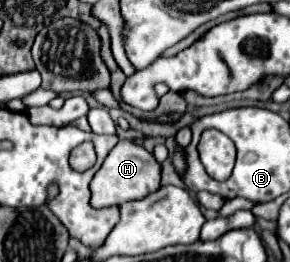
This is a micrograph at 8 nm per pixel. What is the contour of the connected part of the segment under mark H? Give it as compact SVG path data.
M120 139L116 147L108 153L102 167L94 175L90 183L92 191L92 205L94 207L110 207L110 205L122 205L126 201L132 201L136 197L146 197L148 193L154 193L160 189L160 173L162 165L154 159L150 151L146 151L136 141Z

